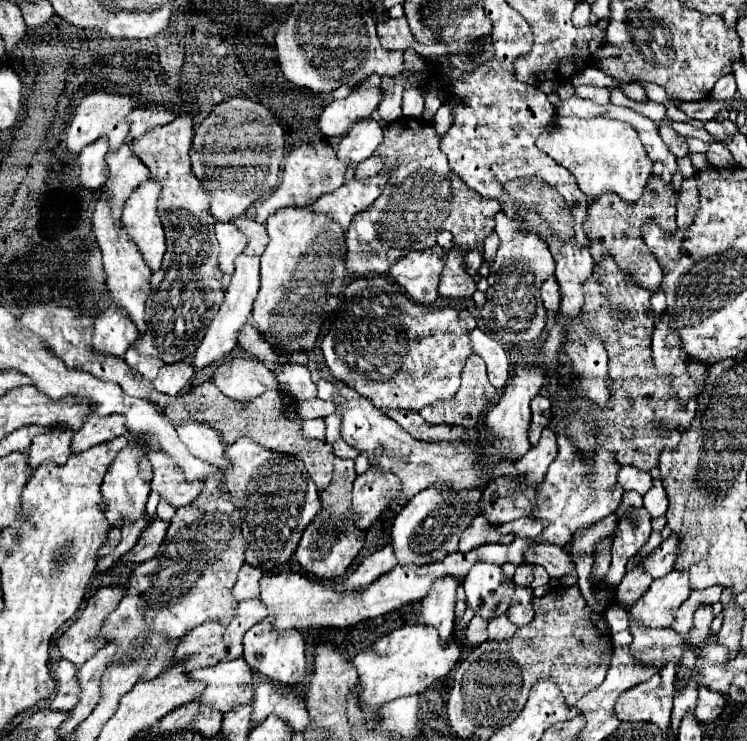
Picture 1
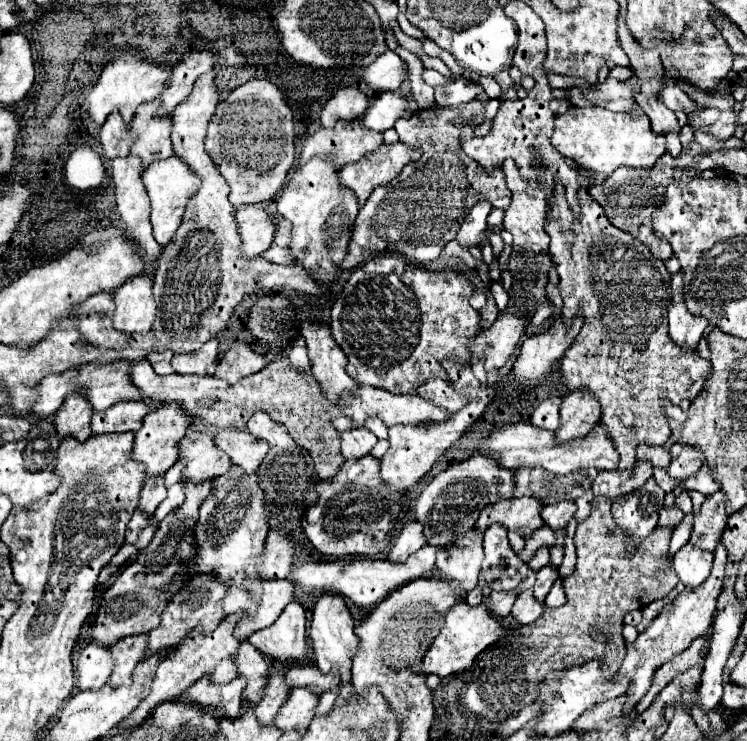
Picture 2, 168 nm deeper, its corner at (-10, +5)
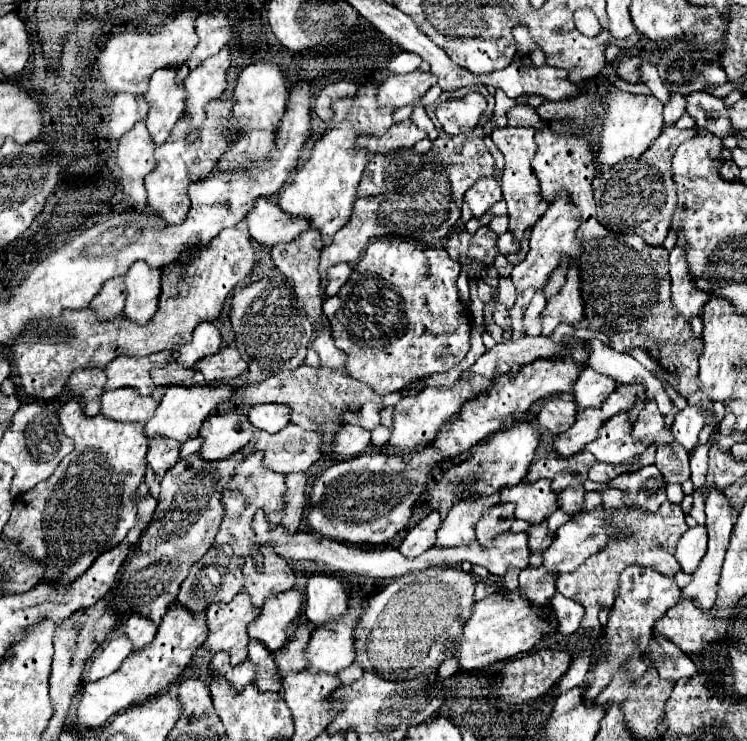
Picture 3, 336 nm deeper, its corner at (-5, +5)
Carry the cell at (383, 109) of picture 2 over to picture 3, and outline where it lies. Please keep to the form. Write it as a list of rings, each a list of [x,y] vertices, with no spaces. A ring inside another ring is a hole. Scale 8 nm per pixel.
[[[409,72],[401,76],[389,76],[379,88],[379,104],[383,106],[407,106],[417,102],[433,84],[437,84],[437,76],[431,72]]]

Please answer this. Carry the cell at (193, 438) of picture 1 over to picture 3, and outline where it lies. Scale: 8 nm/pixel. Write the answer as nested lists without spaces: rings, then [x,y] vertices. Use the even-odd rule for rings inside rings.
[[[289,424],[277,434],[259,432],[253,446],[265,452],[263,464],[275,472],[289,474],[309,470],[321,458],[323,434],[319,430],[305,430]]]

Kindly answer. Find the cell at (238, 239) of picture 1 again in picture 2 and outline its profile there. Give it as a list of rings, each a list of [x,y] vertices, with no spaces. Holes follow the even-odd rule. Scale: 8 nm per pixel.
[[[262,204],[240,206],[236,208],[234,218],[238,222],[238,234],[242,238],[240,252],[244,258],[254,258],[272,244],[274,218]]]

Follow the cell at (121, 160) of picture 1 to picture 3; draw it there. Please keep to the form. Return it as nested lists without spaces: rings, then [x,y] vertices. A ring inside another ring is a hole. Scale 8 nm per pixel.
[[[159,68],[159,72],[151,76],[149,90],[145,92],[149,104],[149,116],[145,122],[157,146],[167,140],[175,122],[185,112],[185,86],[177,84],[175,78],[177,68]]]

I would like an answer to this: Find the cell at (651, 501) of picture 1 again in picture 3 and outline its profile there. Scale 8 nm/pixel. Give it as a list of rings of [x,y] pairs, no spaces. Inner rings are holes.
[[[685,406],[683,410],[677,412],[675,422],[673,422],[673,436],[679,444],[683,444],[687,450],[693,450],[697,444],[697,436],[705,424],[705,418],[701,416],[701,406]]]

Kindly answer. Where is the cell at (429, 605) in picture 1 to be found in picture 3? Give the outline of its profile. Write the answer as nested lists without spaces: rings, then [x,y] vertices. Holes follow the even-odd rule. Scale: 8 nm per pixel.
[[[499,492],[491,496],[475,496],[475,498],[461,498],[453,502],[453,508],[449,510],[447,518],[443,520],[439,532],[437,532],[437,544],[435,546],[459,546],[469,544],[475,540],[473,526],[483,514],[483,510],[499,504]]]

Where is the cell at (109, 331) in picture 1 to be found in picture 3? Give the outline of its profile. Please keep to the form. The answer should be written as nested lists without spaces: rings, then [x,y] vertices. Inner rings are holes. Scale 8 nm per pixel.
[[[135,262],[125,274],[125,284],[125,316],[137,324],[147,324],[157,312],[161,294],[161,270],[151,268],[147,262]]]

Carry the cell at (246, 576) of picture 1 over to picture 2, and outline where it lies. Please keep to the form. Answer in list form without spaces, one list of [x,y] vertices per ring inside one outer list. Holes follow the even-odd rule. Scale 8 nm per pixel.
[[[270,530],[264,550],[256,560],[256,570],[260,574],[260,580],[282,580],[288,578],[288,572],[292,570],[292,556],[294,546],[288,536],[280,534],[278,530]]]

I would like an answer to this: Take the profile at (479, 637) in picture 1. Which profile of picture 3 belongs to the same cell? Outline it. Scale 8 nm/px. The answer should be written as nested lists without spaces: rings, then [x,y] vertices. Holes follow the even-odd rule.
[[[509,568],[509,570],[505,572],[505,576],[503,576],[503,586],[505,586],[507,590],[517,590],[517,588],[519,588],[517,576],[519,576],[519,568]]]

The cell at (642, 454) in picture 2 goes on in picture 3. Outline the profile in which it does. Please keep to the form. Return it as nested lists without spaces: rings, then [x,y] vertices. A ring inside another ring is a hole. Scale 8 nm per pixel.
[[[647,400],[645,408],[639,412],[635,426],[633,426],[633,436],[635,438],[653,438],[655,444],[667,444],[673,440],[671,430],[665,428],[665,416],[661,416],[655,400]]]

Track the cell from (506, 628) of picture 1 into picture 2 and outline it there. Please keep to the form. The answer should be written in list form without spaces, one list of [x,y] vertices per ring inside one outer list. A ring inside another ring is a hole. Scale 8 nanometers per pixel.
[[[524,590],[524,592],[516,598],[510,616],[512,616],[512,620],[518,622],[518,624],[532,624],[532,622],[540,616],[542,606],[544,606],[544,604],[540,604],[540,602],[534,600],[532,590]]]

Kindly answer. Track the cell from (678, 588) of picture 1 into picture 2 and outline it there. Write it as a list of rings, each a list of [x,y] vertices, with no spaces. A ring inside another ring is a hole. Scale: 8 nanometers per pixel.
[[[686,544],[674,556],[672,566],[676,568],[678,580],[686,588],[694,590],[708,578],[710,570],[712,570],[712,560],[714,560],[712,552],[706,552],[706,550],[700,550],[700,548],[692,546],[692,544]]]

